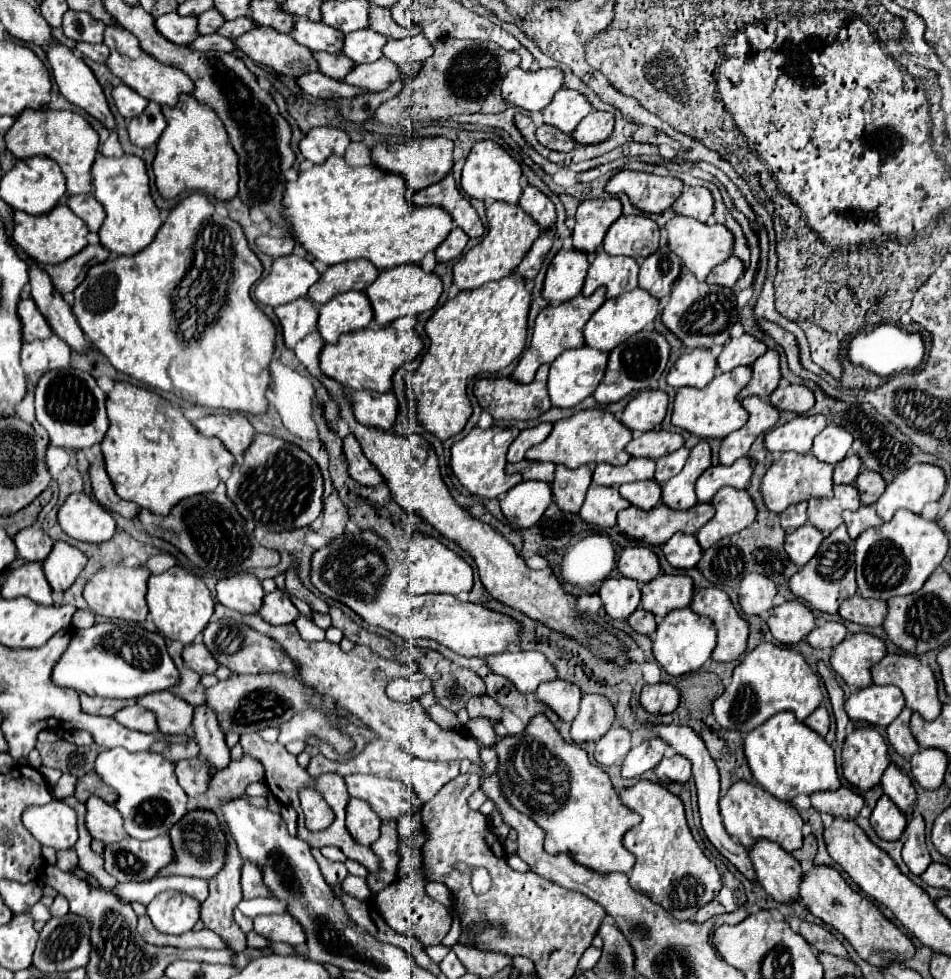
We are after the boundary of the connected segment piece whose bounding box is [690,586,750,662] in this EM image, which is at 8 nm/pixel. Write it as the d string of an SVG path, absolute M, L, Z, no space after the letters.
M716 586L700 588L696 590L690 608L698 614L706 614L716 624L718 644L712 652L712 660L732 662L740 658L740 654L746 650L750 622L738 614L730 596Z

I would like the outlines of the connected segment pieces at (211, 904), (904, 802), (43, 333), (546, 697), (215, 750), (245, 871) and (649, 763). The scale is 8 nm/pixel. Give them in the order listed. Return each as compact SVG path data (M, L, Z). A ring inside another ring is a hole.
M230 840L228 852L226 852L226 864L210 880L210 896L200 906L200 918L204 920L206 928L210 928L218 936L222 936L222 940L226 942L226 948L230 948L232 952L244 952L246 950L246 934L240 930L240 926L234 922L234 916L232 916L234 908L242 900L242 892L240 892L240 866L242 866L242 858L240 858L240 854L236 850L234 840Z
M890 762L880 784L884 788L884 794L890 796L906 816L910 816L914 810L912 806L916 802L916 792L908 774L904 774L894 762Z
M24 298L18 304L18 314L22 318L22 334L24 334L24 342L32 342L32 340L42 340L42 338L50 338L54 332L48 324L48 320L40 314L40 310L36 308L36 302L32 298Z
M552 680L544 682L536 690L538 700L548 704L562 720L572 720L578 712L582 692L576 684L566 680Z
M208 704L196 706L196 724L194 734L196 742L200 746L200 754L218 770L224 768L230 762L230 750L224 742L224 732L220 730L220 724L216 720L216 712L208 708Z
M244 862L242 866L242 892L244 892L244 898L270 896L270 890L262 882L260 868L252 862Z
M648 738L642 744L634 746L622 762L622 776L634 778L634 776L640 776L646 770L658 766L666 748L668 748L668 744L662 738Z

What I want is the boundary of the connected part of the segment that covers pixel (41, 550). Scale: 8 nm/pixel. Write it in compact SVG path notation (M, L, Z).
M30 526L14 536L18 556L26 562L44 562L52 550L52 540L38 528Z

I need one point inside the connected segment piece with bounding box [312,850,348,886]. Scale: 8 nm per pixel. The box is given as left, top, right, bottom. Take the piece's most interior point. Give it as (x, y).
(335, 872)

